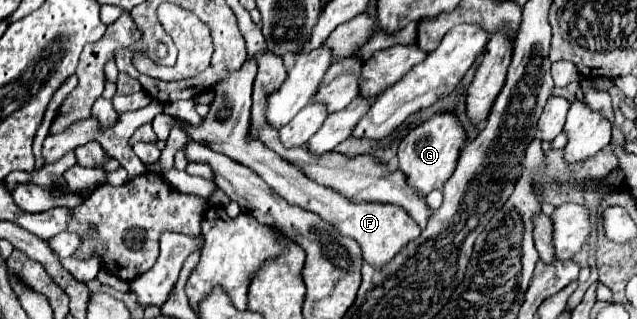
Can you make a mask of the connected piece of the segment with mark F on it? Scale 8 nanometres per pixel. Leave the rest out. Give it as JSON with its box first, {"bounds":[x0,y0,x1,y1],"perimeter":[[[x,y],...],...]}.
{"bounds":[187,61,421,269],"perimeter":[[[245,61],[237,73],[231,73],[227,79],[219,81],[215,85],[215,99],[211,103],[207,117],[203,119],[203,125],[189,127],[187,131],[189,137],[193,141],[207,143],[215,151],[225,153],[227,157],[253,169],[285,201],[317,213],[323,221],[329,221],[335,229],[339,229],[341,235],[355,239],[361,247],[363,259],[371,267],[375,269],[385,267],[409,241],[413,241],[421,233],[419,225],[405,213],[405,209],[395,205],[351,203],[341,193],[307,179],[297,167],[289,165],[289,161],[285,161],[275,151],[271,151],[261,141],[257,141],[251,135],[251,87],[253,87],[255,73],[257,73],[257,63]]]}

